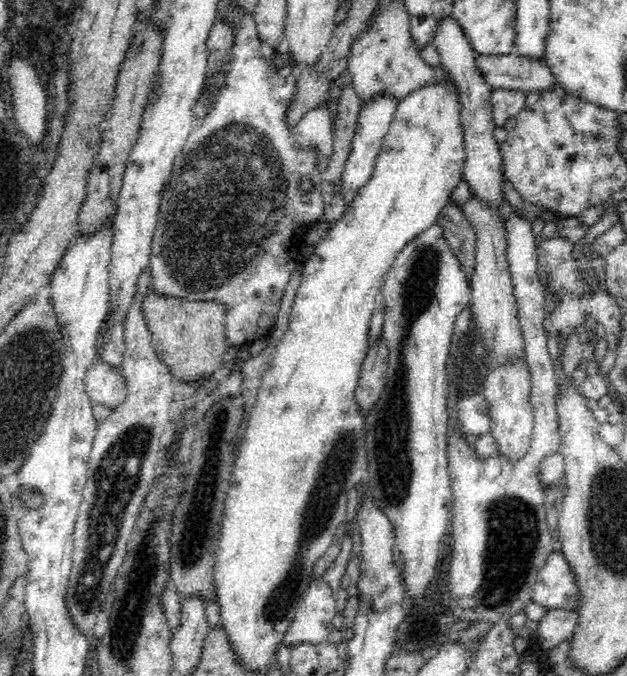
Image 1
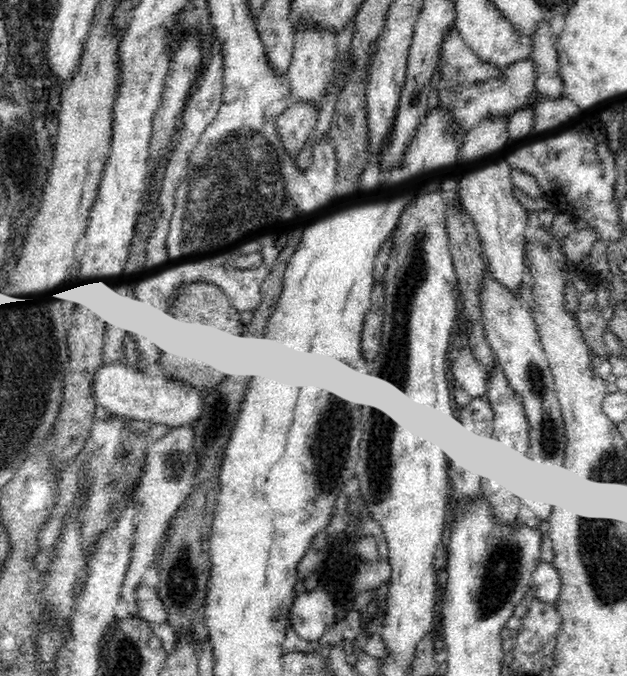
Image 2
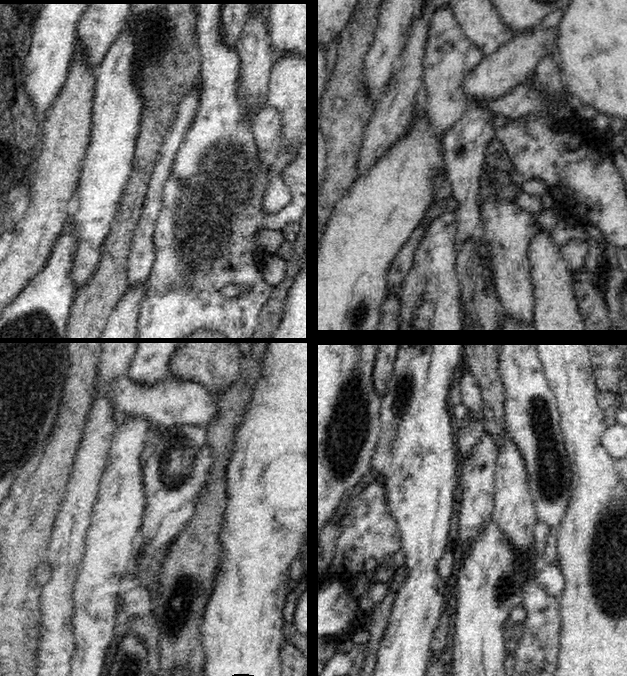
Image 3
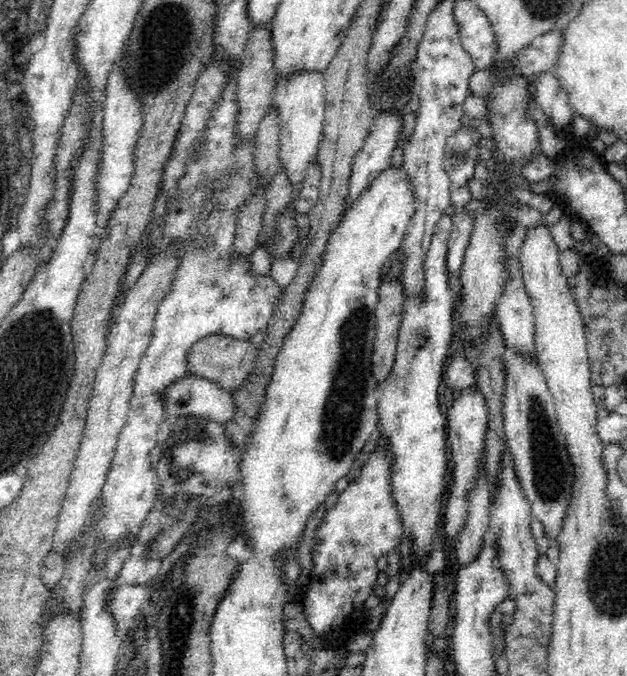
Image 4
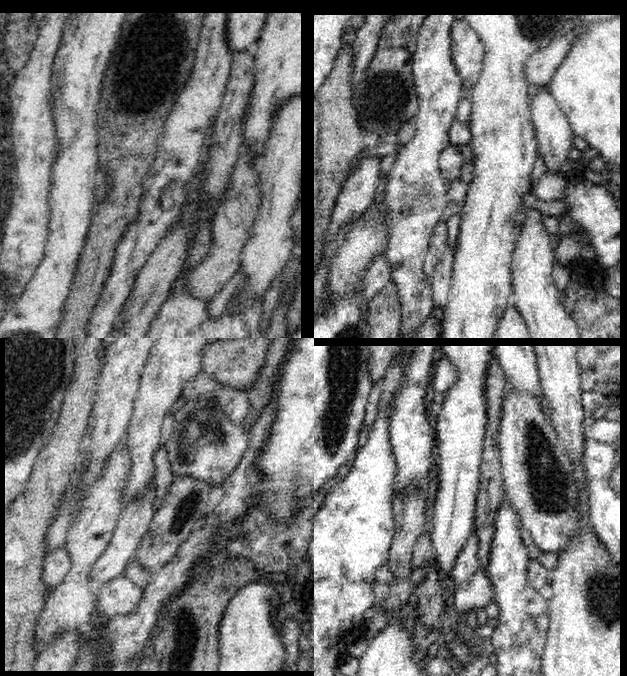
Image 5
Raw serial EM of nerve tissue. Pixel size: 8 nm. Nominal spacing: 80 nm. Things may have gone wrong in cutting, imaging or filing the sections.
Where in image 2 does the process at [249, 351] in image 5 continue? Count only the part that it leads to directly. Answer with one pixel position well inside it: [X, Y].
[203, 319]

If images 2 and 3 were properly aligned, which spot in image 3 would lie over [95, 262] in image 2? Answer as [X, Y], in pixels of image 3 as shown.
[76, 256]

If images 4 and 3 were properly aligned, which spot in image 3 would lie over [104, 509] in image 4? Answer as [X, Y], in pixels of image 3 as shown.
[97, 514]

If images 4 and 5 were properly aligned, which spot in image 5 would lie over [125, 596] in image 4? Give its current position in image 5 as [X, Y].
[129, 590]

